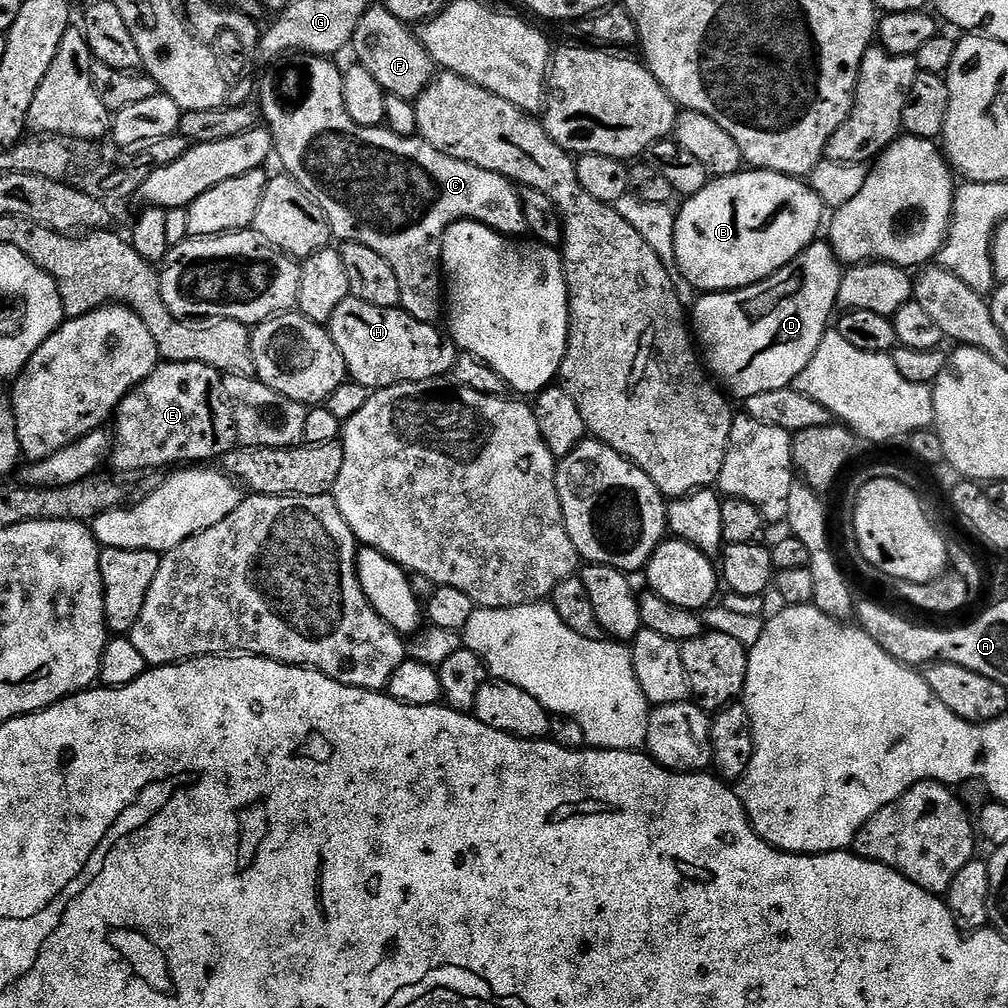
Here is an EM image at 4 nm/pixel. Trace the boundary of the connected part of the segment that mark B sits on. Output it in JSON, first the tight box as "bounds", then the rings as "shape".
{"bounds":[674,170,826,294],"shape":[[[741,170],[733,174],[733,176],[722,176],[713,179],[701,192],[687,197],[683,203],[684,205],[678,208],[676,212],[674,254],[678,258],[678,266],[680,267],[681,274],[686,278],[686,282],[693,289],[697,288],[697,293],[700,294],[707,294],[710,292],[733,292],[735,288],[745,288],[746,286],[757,284],[766,278],[770,278],[778,270],[785,268],[794,258],[798,258],[798,254],[802,254],[802,250],[806,250],[811,244],[817,243],[819,236],[816,235],[818,235],[819,232],[821,235],[822,225],[826,220],[826,205],[820,201],[820,195],[813,190],[811,183],[794,176],[783,176],[781,172]]]}

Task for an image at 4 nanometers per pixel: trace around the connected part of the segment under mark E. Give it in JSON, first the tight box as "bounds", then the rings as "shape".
{"bounds":[110,360,238,472],"shape":[[[170,360],[157,364],[156,369],[124,397],[114,413],[115,424],[110,464],[120,472],[148,472],[151,468],[171,469],[189,462],[216,462],[238,444],[232,406],[224,395],[224,376],[202,362]]]}

